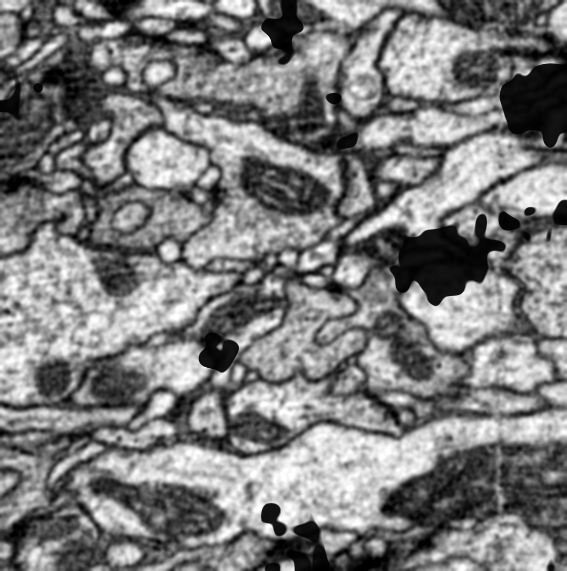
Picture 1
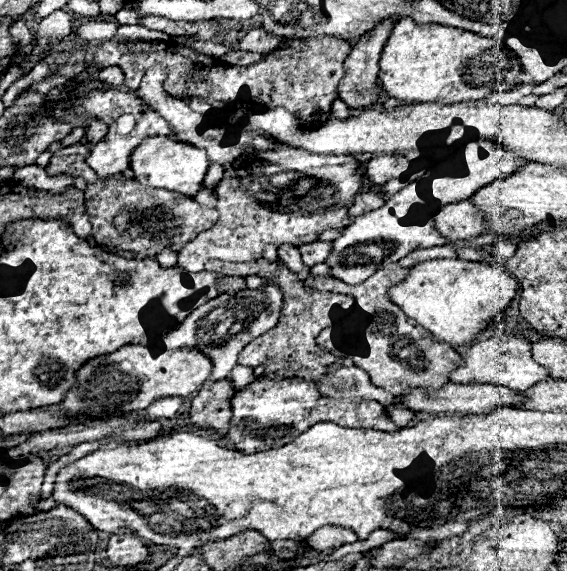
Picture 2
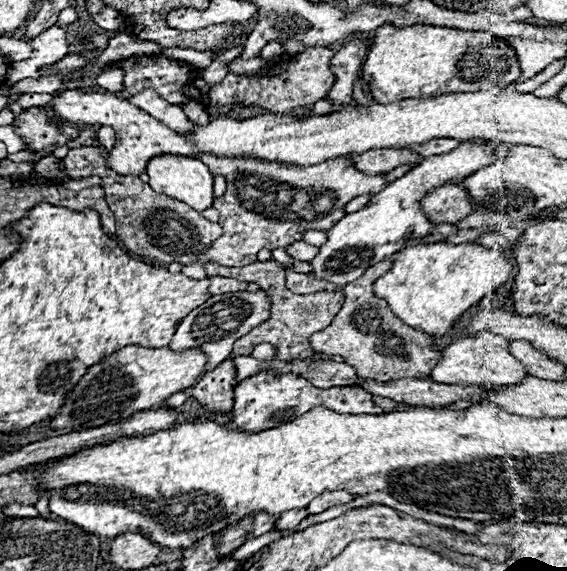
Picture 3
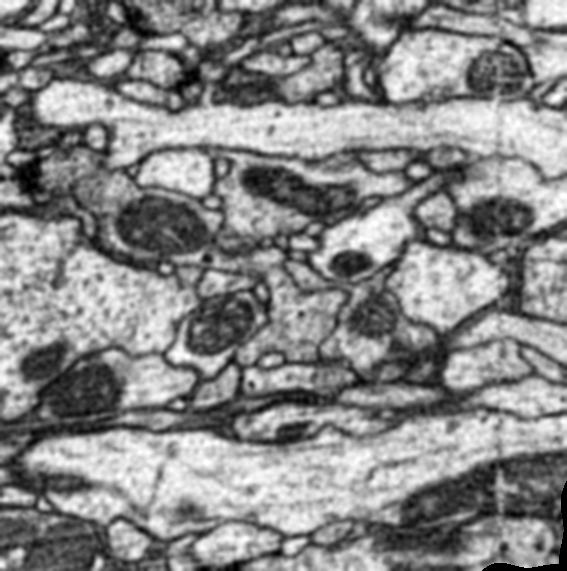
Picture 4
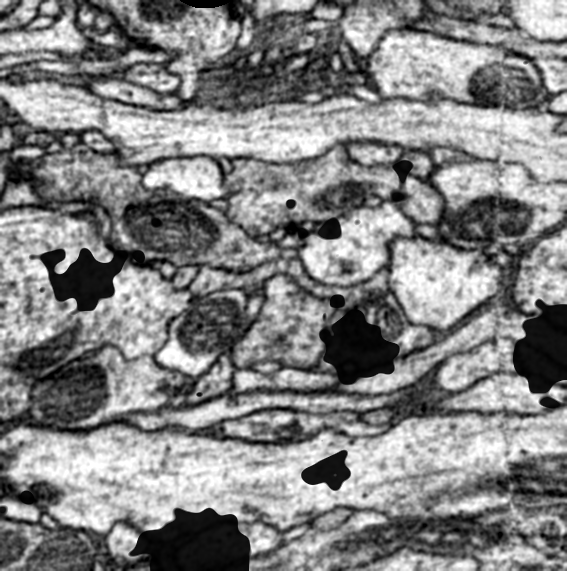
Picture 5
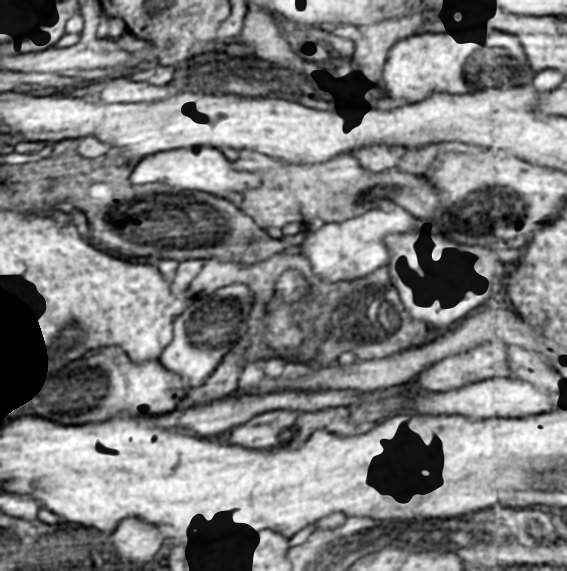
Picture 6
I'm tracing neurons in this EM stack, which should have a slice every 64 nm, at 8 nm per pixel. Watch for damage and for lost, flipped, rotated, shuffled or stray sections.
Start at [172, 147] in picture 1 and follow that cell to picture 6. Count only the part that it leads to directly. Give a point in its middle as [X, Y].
[206, 170]

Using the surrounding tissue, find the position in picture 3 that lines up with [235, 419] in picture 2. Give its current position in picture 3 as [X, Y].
[235, 405]

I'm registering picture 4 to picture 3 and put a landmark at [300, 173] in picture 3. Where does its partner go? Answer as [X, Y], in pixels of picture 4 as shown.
[309, 164]

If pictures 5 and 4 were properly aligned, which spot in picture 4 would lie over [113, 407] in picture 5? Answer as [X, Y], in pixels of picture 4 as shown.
[117, 406]

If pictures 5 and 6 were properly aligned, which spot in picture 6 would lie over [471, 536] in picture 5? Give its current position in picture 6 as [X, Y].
[455, 534]

